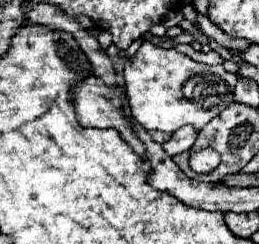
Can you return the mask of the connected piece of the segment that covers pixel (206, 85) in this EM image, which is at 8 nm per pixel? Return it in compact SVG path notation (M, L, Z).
M143 43L141 49L125 63L125 89L129 97L131 115L145 127L173 133L184 125L201 129L217 117L231 101L237 75L225 71L221 65L197 63L191 57L163 49L153 43Z

